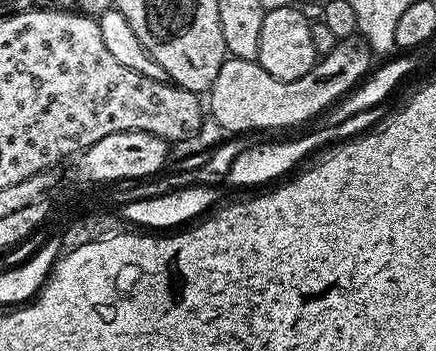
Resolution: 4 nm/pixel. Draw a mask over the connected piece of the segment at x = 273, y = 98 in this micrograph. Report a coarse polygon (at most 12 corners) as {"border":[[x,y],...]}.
{"border":[[354,34],[295,81],[224,59],[209,112],[229,134],[297,126],[372,69]]}

